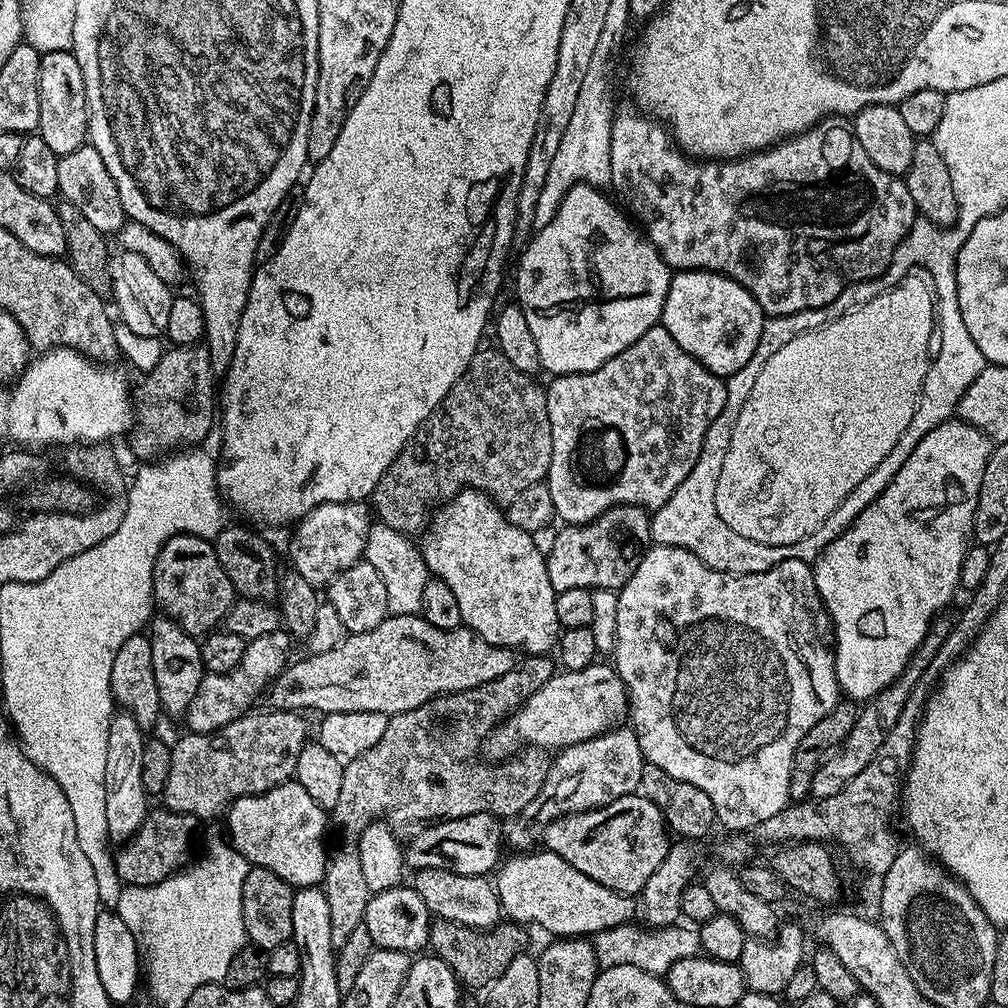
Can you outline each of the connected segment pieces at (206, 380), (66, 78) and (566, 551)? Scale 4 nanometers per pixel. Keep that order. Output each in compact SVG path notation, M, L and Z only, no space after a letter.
M172 346L161 351L160 361L143 373L144 381L134 388L134 423L130 428L132 452L137 461L152 462L163 457L171 444L196 446L208 436L218 416L218 376L210 366L210 354L204 346Z
M46 52L41 55L38 70L40 91L40 126L38 134L58 157L78 150L88 140L88 103L86 82L82 78L82 66L73 52Z
M615 504L597 520L561 529L552 540L552 549L546 552L550 584L556 593L575 588L619 590L638 570L638 562L653 543L652 517L649 509L639 504Z

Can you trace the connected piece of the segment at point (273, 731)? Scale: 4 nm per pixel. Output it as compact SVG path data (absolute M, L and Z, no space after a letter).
M267 710L268 712L260 712L257 716L253 714L245 714L240 719L230 722L226 726L217 728L215 732L188 732L180 741L172 744L172 761L170 762L170 778L166 778L166 786L162 793L163 807L169 812L185 812L187 816L196 817L197 821L204 822L211 816L227 813L228 809L240 796L256 796L259 792L265 792L271 788L276 788L280 784L289 783L296 775L296 767L298 766L298 754L302 754L305 744L309 743L308 724L303 720L299 711L286 712L283 710Z

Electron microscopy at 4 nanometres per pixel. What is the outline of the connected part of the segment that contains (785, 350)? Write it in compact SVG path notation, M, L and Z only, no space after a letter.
M909 274L888 291L876 296L870 302L847 312L842 318L830 322L821 328L803 332L786 342L766 366L762 366L762 374L754 382L754 390L750 390L750 398L746 398L746 406L738 414L738 422L734 422L734 438L730 438L730 451L726 454L726 462L722 462L722 475L718 478L718 486L714 489L714 506L718 506L718 518L730 526L730 530L742 534L742 538L750 538L750 542L762 542L770 546L786 546L806 538L806 534L814 534L830 514L838 507L838 502L894 450L894 442L902 438L906 426L910 426L910 418L914 418L916 399L924 385L930 363L930 347L934 336L934 289L929 277L924 274Z

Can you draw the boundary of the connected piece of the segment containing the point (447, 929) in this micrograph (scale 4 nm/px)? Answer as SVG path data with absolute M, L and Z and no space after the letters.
M433 919L432 929L428 931L428 943L431 951L452 967L457 981L461 985L483 990L488 987L514 958L525 951L525 929L515 922L501 922L491 930L467 928L464 924L455 924L452 920Z

